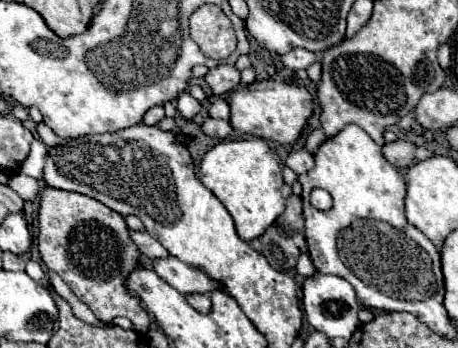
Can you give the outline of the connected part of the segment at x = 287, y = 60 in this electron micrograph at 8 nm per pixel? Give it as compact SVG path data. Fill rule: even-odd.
M292 49L290 53L282 55L282 65L290 71L298 71L298 69L308 69L314 61L316 61L316 53L306 51L306 49Z

